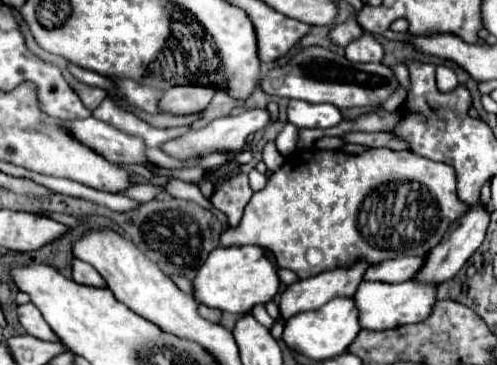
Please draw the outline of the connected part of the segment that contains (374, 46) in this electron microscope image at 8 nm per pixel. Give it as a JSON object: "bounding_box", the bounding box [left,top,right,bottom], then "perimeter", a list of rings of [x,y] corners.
{"bounding_box":[345,33,385,63],"perimeter":[[[363,33],[359,39],[351,41],[345,47],[345,57],[353,63],[379,63],[383,61],[385,53],[383,47],[371,35]]]}

